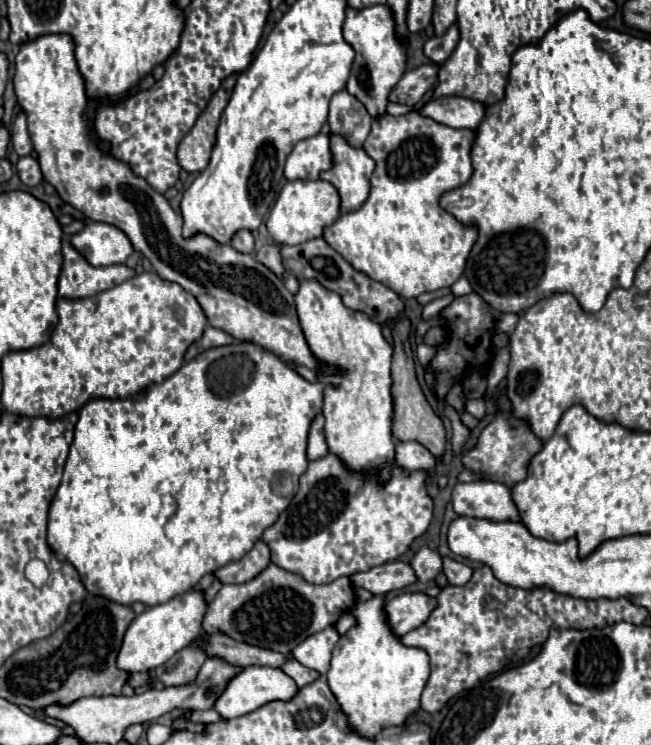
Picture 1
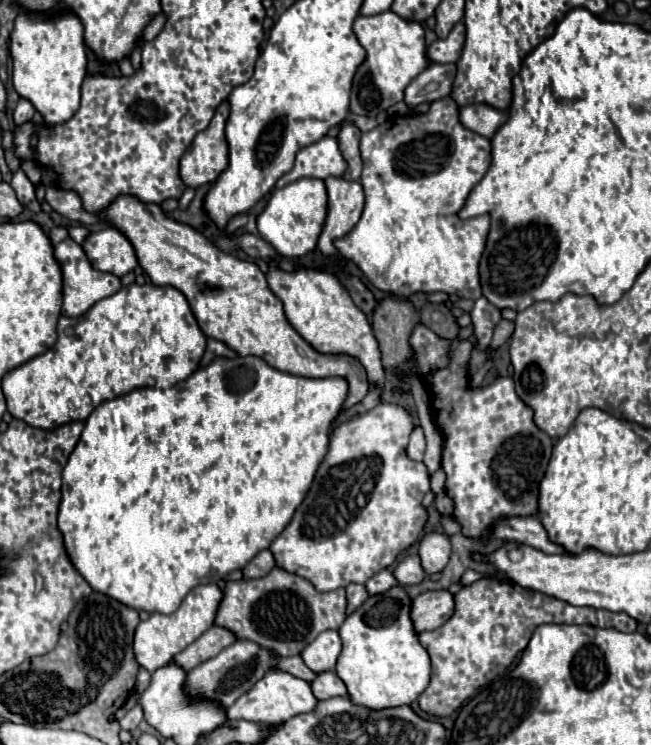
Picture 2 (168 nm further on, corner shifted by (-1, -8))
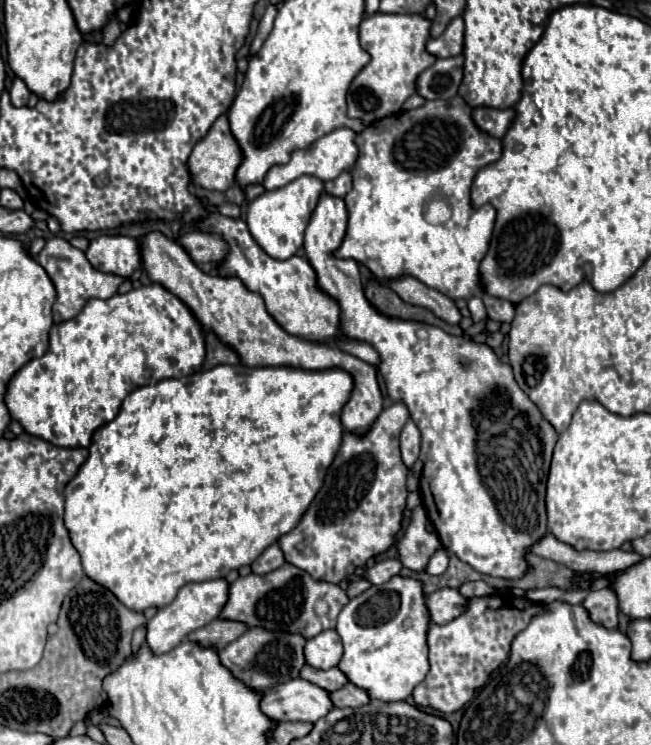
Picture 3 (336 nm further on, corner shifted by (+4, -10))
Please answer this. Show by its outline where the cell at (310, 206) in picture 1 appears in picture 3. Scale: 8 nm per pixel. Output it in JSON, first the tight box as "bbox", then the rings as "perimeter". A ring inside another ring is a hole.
{"bbox":[247,175,323,259],"perimeter":[[[303,175],[281,189],[265,191],[259,197],[255,197],[247,207],[247,225],[257,245],[261,245],[273,259],[293,257],[297,249],[303,245],[303,235],[321,191],[323,191],[323,181],[311,175]]]}

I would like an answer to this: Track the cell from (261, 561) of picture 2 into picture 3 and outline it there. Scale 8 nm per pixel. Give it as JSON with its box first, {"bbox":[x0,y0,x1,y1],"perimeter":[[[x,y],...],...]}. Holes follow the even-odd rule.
{"bbox":[251,545,285,575],"perimeter":[[[269,545],[253,563],[251,563],[251,571],[255,573],[255,575],[265,575],[265,573],[269,573],[269,571],[275,571],[277,567],[281,567],[285,563],[285,559],[283,559],[283,553],[281,553],[281,549],[279,549],[279,545]]]}

